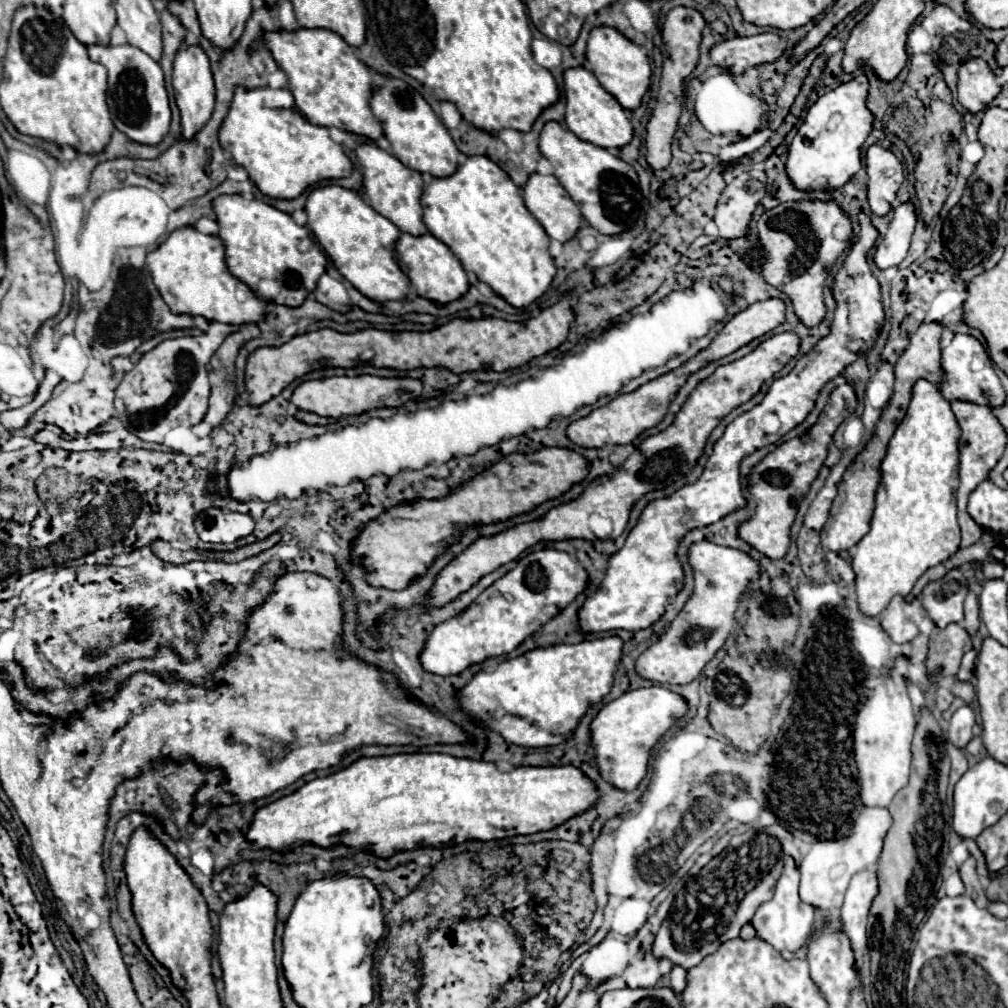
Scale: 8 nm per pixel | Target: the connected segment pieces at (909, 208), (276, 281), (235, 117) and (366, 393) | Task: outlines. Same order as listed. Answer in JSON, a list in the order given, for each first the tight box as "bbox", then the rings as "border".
[{"bbox":[875,202,917,268],"border":[[[905,202],[899,208],[895,208],[895,218],[889,224],[889,232],[885,234],[875,252],[875,264],[879,268],[899,266],[905,260],[915,224],[917,214],[913,202]]]},{"bbox":[213,194,327,306],"border":[[[233,194],[233,196],[219,196],[213,202],[215,214],[217,214],[217,224],[219,224],[219,238],[225,242],[227,248],[227,268],[231,270],[231,274],[235,278],[239,278],[241,282],[245,282],[259,298],[275,302],[275,304],[283,304],[283,306],[299,306],[303,304],[303,300],[315,290],[317,280],[323,276],[325,272],[325,264],[327,264],[327,256],[323,254],[321,248],[313,246],[307,252],[301,252],[297,246],[303,238],[309,236],[309,230],[303,226],[297,226],[293,222],[293,218],[269,204],[263,204],[261,200],[253,198],[243,198],[241,194]]]},{"bbox":[219,88,353,200],"border":[[[237,88],[229,114],[219,130],[219,142],[269,198],[293,200],[321,180],[347,178],[353,172],[353,162],[331,140],[329,130],[313,126],[303,114],[297,116],[293,94],[287,88]]]},{"bbox":[291,376,423,418],"border":[[[333,376],[325,380],[309,380],[299,384],[291,394],[291,404],[299,410],[313,412],[323,418],[339,418],[339,416],[359,416],[371,408],[399,408],[407,400],[415,400],[421,396],[423,384],[415,378],[377,378],[377,376]]]}]

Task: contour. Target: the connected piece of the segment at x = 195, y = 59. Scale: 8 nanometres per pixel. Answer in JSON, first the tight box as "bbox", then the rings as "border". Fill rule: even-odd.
{"bbox":[173,46,215,140],"border":[[[199,46],[189,50],[179,50],[173,64],[173,90],[175,90],[175,104],[181,112],[181,136],[183,140],[191,140],[211,118],[213,104],[215,104],[215,84],[213,72],[209,66],[209,58]]]}

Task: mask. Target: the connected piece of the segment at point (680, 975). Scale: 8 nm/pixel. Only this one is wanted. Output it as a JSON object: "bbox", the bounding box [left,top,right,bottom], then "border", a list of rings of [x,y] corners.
{"bbox":[671,966,687,994],"border":[[[675,966],[673,970],[671,970],[671,988],[677,992],[677,994],[681,994],[683,990],[685,990],[685,984],[687,984],[687,972],[681,968],[681,966]]]}

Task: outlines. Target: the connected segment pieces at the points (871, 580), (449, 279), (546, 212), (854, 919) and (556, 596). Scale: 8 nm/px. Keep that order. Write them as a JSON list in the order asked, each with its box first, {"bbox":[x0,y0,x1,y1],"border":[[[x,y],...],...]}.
[{"bbox":[851,380,961,616],"border":[[[919,380],[913,386],[913,398],[903,422],[897,426],[887,456],[881,464],[881,486],[877,490],[875,514],[871,520],[871,530],[851,548],[853,570],[857,576],[857,600],[859,610],[865,616],[877,616],[893,596],[907,596],[915,580],[931,566],[947,560],[957,552],[961,534],[957,526],[957,504],[955,490],[959,486],[959,438],[961,428],[951,410],[951,402],[943,398],[939,384],[929,380]]]},{"bbox":[395,232,469,304],"border":[[[429,232],[423,236],[401,234],[395,250],[397,250],[397,260],[399,260],[401,270],[409,276],[411,286],[415,288],[415,292],[421,298],[427,298],[435,304],[449,304],[449,302],[461,298],[469,290],[469,278],[467,278],[461,262],[433,234],[429,234]]]},{"bbox":[523,174,583,242],"border":[[[533,174],[523,188],[523,200],[553,240],[569,242],[583,226],[579,206],[567,196],[555,176]]]},{"bbox":[839,870,877,972],"border":[[[863,870],[851,878],[849,890],[845,894],[845,904],[839,910],[841,920],[841,932],[849,938],[853,958],[855,958],[855,970],[861,972],[865,948],[867,948],[867,910],[871,906],[871,898],[877,894],[877,878],[875,870]]]},{"bbox":[421,548,589,676],"border":[[[555,548],[531,552],[523,556],[511,572],[491,584],[467,610],[433,628],[425,640],[421,664],[431,674],[453,676],[487,658],[509,654],[573,602],[587,584],[589,572],[567,552]]]}]

